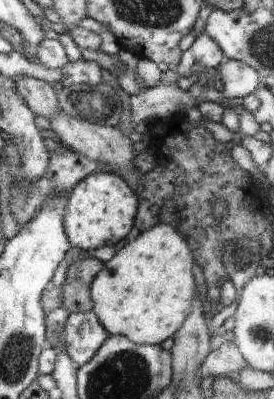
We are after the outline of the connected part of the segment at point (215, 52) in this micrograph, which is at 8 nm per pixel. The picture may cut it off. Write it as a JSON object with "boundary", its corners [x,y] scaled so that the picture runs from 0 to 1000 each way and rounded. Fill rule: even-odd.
{"boundary":[[[748,83],[704,98],[704,105],[675,123],[657,175],[668,183],[704,173],[719,158],[752,168],[755,178],[785,178],[821,153],[807,123],[763,88]]]}

